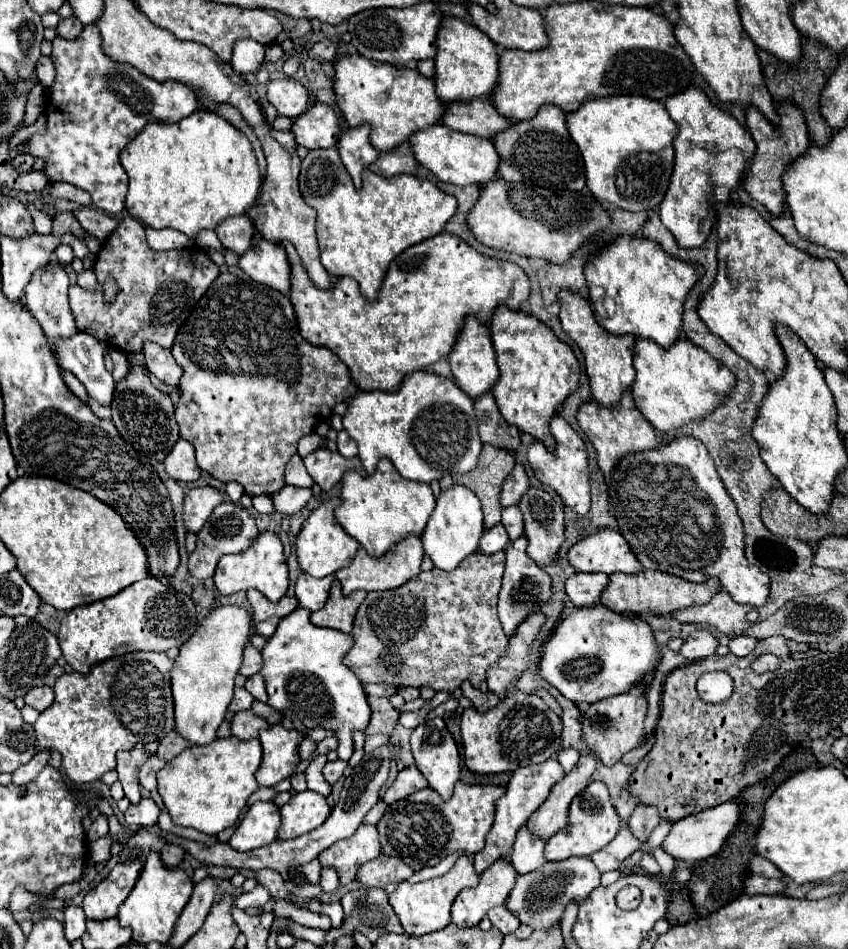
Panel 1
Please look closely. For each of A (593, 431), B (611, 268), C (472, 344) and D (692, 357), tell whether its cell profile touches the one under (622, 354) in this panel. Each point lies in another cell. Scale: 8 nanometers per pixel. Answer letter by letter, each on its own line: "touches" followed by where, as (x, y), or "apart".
A: touches (610, 405)
B: touches (603, 326)
C: apart
D: touches (632, 363)

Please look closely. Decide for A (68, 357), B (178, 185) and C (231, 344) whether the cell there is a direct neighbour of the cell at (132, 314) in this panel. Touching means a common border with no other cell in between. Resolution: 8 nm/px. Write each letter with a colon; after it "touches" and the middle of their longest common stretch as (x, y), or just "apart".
A: touches (97, 338)
B: touches (135, 218)
C: touches (192, 309)

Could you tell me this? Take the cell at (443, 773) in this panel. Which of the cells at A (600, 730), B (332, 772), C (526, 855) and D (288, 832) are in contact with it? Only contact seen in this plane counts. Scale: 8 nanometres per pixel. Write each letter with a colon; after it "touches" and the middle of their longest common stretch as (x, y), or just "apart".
A: apart
B: apart
C: apart
D: apart

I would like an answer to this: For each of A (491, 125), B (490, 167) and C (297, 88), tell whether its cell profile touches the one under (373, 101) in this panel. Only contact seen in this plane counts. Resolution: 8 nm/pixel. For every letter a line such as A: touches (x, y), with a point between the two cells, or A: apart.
A: touches (443, 110)
B: touches (422, 128)
C: apart

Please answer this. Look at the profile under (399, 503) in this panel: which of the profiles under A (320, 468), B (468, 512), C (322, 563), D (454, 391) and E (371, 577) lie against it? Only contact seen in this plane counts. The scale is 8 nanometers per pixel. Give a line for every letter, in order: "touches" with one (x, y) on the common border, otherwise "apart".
A: touches (350, 470)
B: touches (429, 517)
C: touches (343, 527)
D: touches (397, 471)
E: touches (390, 548)

